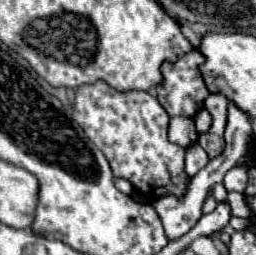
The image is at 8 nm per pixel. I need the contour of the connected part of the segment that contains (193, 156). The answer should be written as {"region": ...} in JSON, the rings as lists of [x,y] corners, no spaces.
{"region":[[[192,144],[186,148],[186,172],[190,176],[198,174],[206,164],[208,164],[208,154],[202,150],[200,144]]]}

